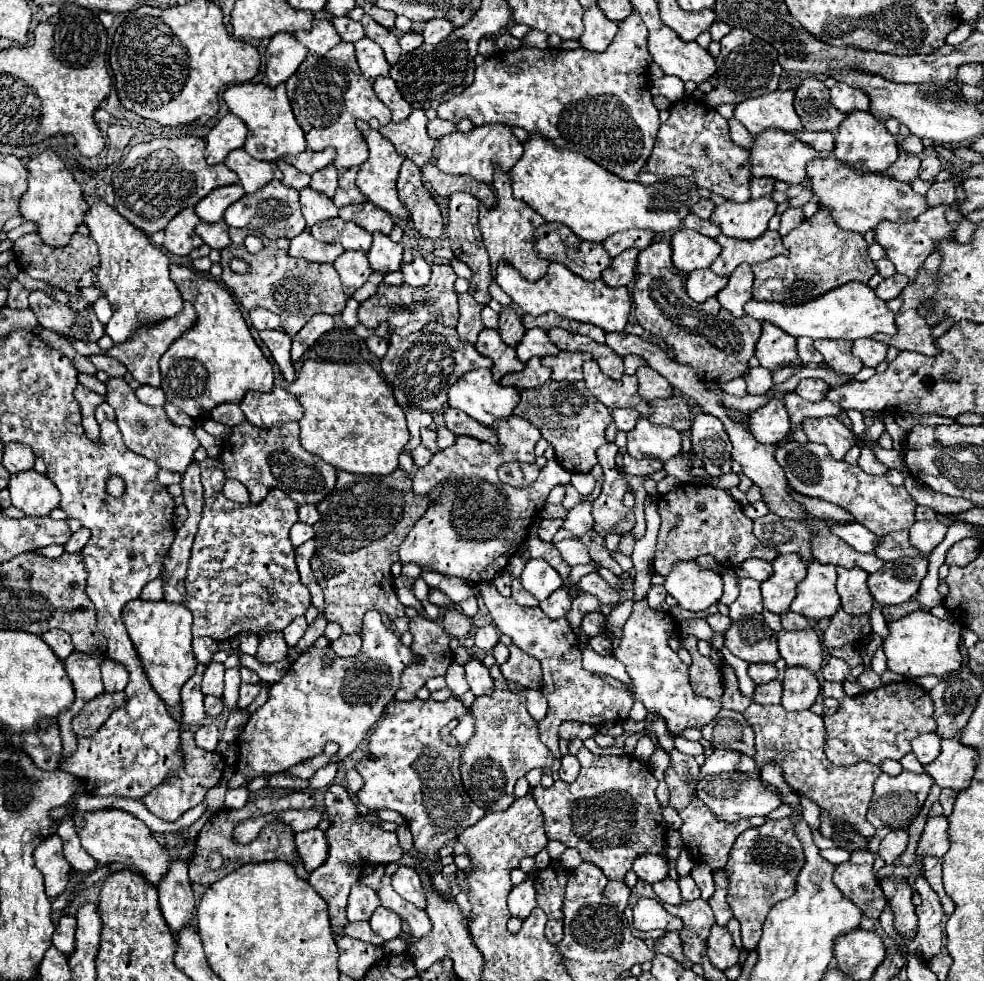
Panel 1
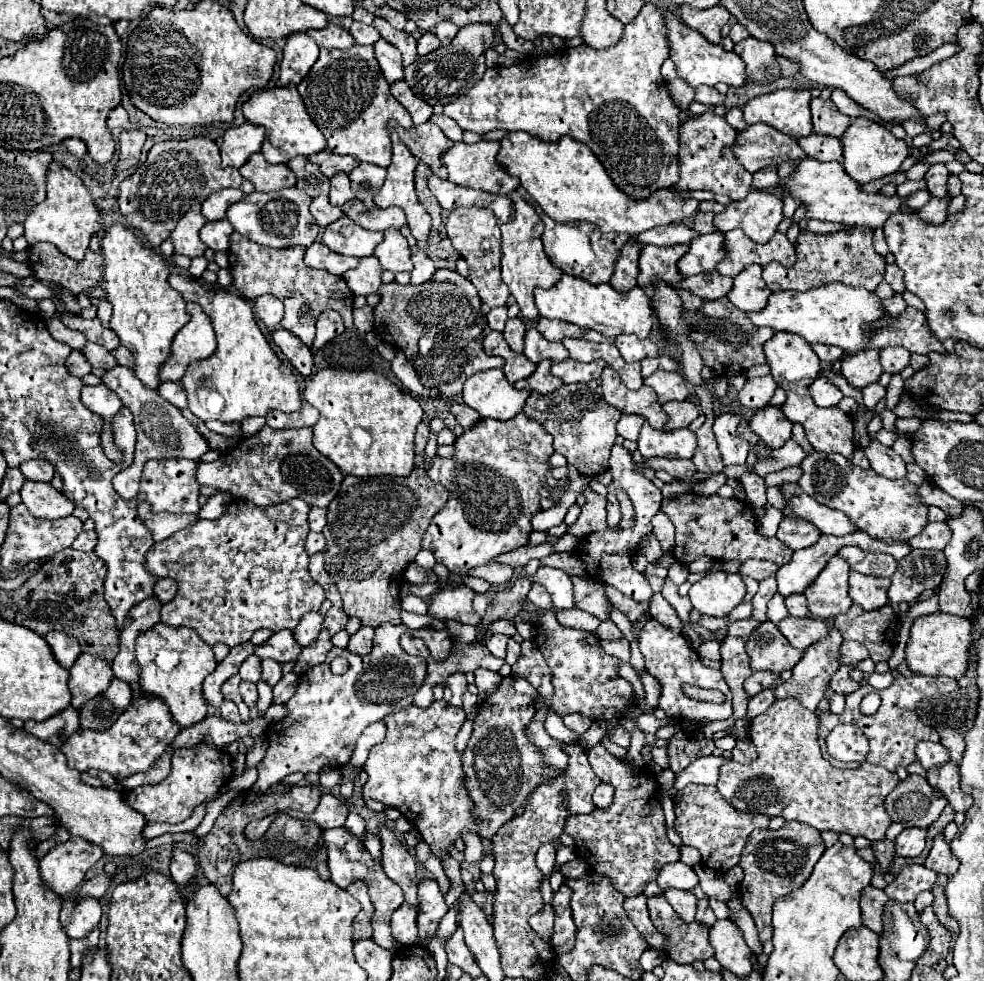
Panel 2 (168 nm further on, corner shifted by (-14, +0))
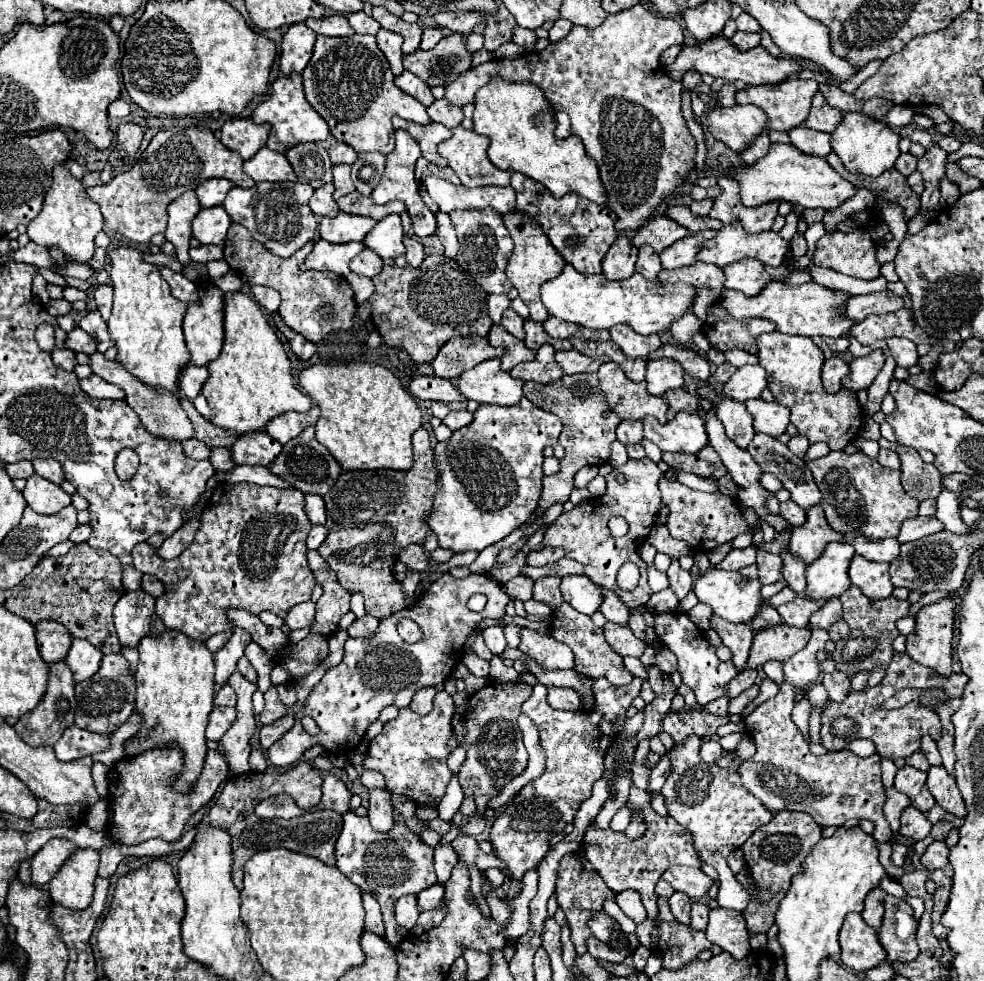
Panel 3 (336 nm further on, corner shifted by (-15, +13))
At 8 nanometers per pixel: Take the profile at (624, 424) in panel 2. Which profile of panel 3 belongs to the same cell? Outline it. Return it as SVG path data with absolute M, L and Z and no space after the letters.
M623 420L617 426L617 440L621 444L637 444L643 440L643 424L637 420Z

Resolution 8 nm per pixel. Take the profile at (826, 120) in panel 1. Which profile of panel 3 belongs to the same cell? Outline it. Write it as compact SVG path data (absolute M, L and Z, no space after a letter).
M817 92L815 98L813 98L813 106L811 106L811 112L805 120L805 126L807 128L813 128L813 130L821 130L821 132L833 132L839 122L841 122L843 114L837 110L837 108L831 108L823 96Z

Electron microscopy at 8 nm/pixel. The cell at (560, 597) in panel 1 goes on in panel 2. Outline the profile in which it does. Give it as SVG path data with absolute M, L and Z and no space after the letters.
M572 577L574 583L574 607L588 611L600 619L606 619L610 601L604 595L604 585L588 577Z

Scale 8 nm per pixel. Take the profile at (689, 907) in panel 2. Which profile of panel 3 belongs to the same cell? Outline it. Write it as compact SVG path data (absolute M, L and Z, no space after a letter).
M675 892L675 894L669 898L669 906L671 906L671 912L673 912L675 920L679 920L679 924L689 924L691 900L689 900L687 894Z

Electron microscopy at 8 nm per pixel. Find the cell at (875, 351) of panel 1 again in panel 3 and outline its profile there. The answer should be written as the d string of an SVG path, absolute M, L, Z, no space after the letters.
M889 338L887 344L889 344L889 350L891 350L897 366L911 368L911 366L917 364L919 354L917 354L915 344L911 340L905 340L905 338Z

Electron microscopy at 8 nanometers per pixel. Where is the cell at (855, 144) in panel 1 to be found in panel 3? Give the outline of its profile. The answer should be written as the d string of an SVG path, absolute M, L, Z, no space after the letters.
M857 112L843 114L839 128L835 128L835 132L831 134L833 152L839 154L843 166L851 174L865 174L865 176L879 176L881 172L885 172L887 168L891 168L895 164L895 160L901 154L899 140L901 140L901 136L895 134L887 124L875 122Z

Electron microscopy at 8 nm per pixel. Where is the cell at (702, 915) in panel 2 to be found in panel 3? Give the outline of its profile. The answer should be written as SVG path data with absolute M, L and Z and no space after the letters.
M695 902L691 908L691 924L689 926L693 930L705 930L707 928L707 914L709 914L709 908L703 902Z

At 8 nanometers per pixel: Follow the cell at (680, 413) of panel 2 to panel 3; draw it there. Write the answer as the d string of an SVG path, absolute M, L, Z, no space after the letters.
M677 388L677 390L669 390L663 394L663 398L669 402L669 410L667 410L667 416L669 420L677 414L677 412L697 412L699 408L699 396L695 394L689 394L687 390L683 388Z

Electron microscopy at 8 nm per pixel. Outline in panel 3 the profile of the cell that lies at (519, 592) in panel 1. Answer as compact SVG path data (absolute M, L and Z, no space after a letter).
M547 576L547 578L537 580L535 588L533 588L533 600L551 606L551 610L559 608L559 604L563 602L561 590L559 590L559 578L557 576Z

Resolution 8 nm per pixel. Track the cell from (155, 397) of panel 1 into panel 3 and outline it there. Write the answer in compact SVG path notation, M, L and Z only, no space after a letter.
M189 366L189 368L185 368L183 372L185 372L185 374L183 374L181 380L179 380L179 384L181 384L179 388L181 388L181 392L183 392L185 398L193 400L195 396L199 396L201 386L203 386L205 380L209 378L209 370L207 370L205 366Z

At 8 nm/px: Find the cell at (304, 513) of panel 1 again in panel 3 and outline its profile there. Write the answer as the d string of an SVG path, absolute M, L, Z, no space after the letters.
M307 494L305 496L305 514L309 516L311 524L325 524L325 502L321 496Z

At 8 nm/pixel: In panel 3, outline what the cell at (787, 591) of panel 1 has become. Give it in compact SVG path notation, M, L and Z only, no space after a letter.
M807 508L807 520L799 528L791 528L791 540L789 550L795 556L801 556L805 564L811 564L815 558L821 556L823 548L833 542L841 540L839 532L833 532L823 516L823 508Z

